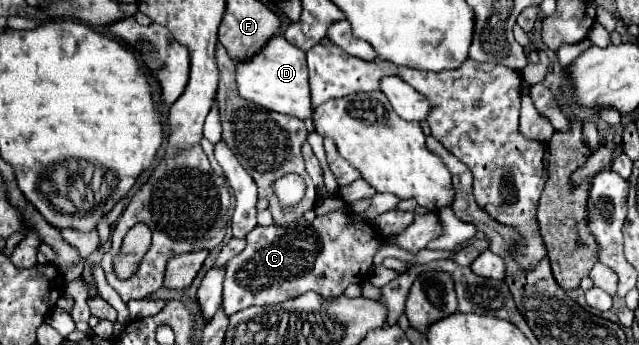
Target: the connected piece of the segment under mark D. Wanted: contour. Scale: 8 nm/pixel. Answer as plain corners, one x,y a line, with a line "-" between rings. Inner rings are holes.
281,34
273,36
269,46
265,46
261,54
253,56
247,62
237,62
237,86
239,94
245,100
251,100
267,110
287,114
299,120
313,118
315,108
311,106
311,88
305,52
287,42

